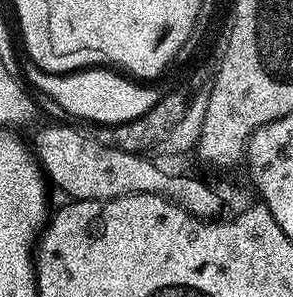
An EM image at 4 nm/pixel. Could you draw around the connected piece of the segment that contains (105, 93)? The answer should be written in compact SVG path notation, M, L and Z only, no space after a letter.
M34 64L26 65L23 70L25 78L33 74L32 85L40 93L54 98L66 115L69 113L77 118L86 118L86 123L89 124L112 124L135 120L146 114L159 101L159 94L149 87L152 85L142 84L140 81L130 80L120 73L117 75L112 72L117 73L109 68L86 68L74 73L49 73Z

